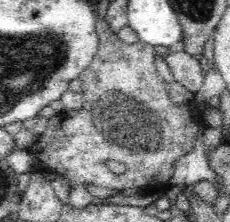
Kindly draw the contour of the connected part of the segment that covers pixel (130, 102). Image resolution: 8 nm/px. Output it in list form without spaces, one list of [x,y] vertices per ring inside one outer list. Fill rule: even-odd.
[[[105,17],[97,20],[96,32],[99,36],[98,52],[74,82],[74,91],[81,93],[83,97],[83,104],[77,115],[69,117],[63,113],[50,118],[38,115],[22,122],[23,129],[35,133],[35,140],[26,150],[37,159],[40,166],[57,176],[69,179],[71,189],[94,184],[118,191],[138,188],[149,192],[166,192],[166,186],[175,172],[176,162],[193,149],[198,124],[203,122],[203,110],[195,103],[189,103],[187,106],[175,106],[171,103],[165,88],[168,83],[155,69],[154,45],[141,40],[133,44],[123,42],[109,27]],[[109,159],[123,163],[127,171],[123,175],[111,173],[105,165]]]

